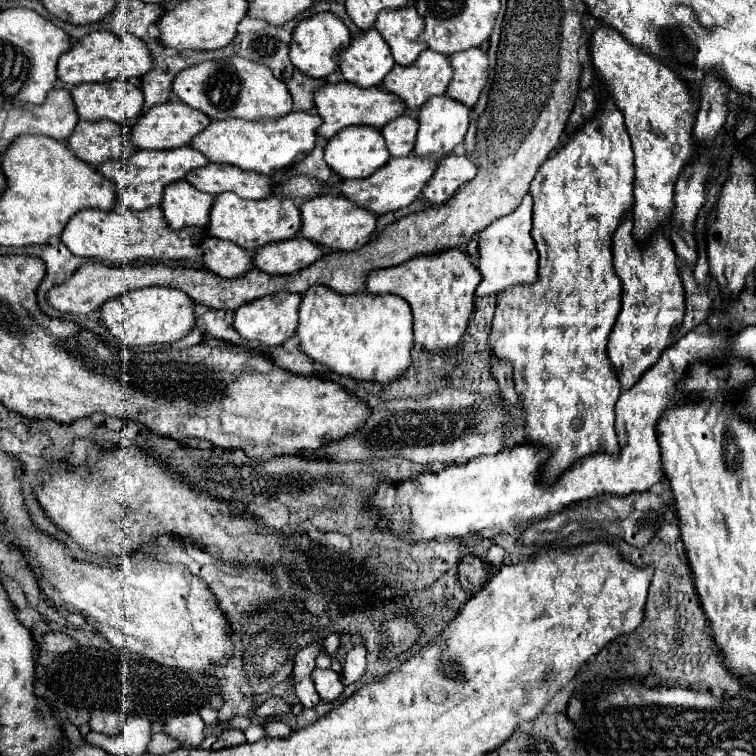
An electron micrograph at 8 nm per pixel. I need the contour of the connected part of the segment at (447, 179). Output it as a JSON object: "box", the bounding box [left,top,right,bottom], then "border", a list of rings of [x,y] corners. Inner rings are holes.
{"box":[424,154,476,204],"border":[[[448,154],[444,160],[440,160],[436,174],[432,174],[432,180],[424,186],[424,198],[430,204],[444,204],[448,202],[468,180],[476,176],[476,166],[466,156]]]}

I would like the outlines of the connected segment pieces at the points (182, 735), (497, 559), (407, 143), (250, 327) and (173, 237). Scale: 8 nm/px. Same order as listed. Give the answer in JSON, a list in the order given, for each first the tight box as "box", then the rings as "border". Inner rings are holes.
[{"box":[164,714,204,748],"border":[[[186,714],[186,716],[172,716],[166,718],[164,730],[166,736],[176,740],[180,746],[188,748],[200,748],[204,742],[204,722],[200,714]]]},{"box":[484,546,506,568],"border":[[[492,546],[492,548],[488,550],[488,554],[484,556],[484,562],[500,568],[500,566],[506,562],[506,550],[504,550],[502,546]]]},{"box":[382,114,416,156],"border":[[[404,114],[386,124],[382,130],[386,138],[386,146],[392,156],[410,156],[416,142],[416,118]]]},{"box":[234,292,300,346],"border":[[[278,292],[278,296],[262,296],[260,300],[242,304],[240,308],[234,310],[234,328],[246,340],[258,340],[266,346],[280,346],[296,332],[298,306],[300,306],[300,296],[292,292],[290,294]]]},{"box":[60,206,202,264],"border":[[[152,206],[146,210],[126,210],[126,208],[114,208],[110,212],[104,210],[80,210],[76,216],[72,216],[64,228],[64,234],[60,234],[60,240],[66,244],[66,248],[74,256],[86,256],[86,258],[98,258],[108,260],[114,264],[126,264],[136,260],[196,260],[202,256],[200,240],[192,236],[190,228],[184,230],[172,230],[168,228],[160,206]]]}]

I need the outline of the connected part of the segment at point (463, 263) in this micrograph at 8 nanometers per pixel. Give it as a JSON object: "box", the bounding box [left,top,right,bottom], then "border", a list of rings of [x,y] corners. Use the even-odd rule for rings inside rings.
{"box":[366,248,482,350],"border":[[[448,248],[440,256],[416,256],[408,264],[398,264],[396,268],[380,268],[380,272],[368,272],[366,290],[368,292],[394,292],[408,300],[414,314],[414,342],[428,350],[450,348],[462,338],[470,314],[474,310],[474,290],[482,276],[476,266],[472,266],[470,256],[462,250]]]}

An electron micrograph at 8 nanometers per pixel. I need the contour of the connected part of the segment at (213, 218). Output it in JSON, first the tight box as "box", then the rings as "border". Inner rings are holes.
{"box":[206,192,300,252],"border":[[[224,192],[214,198],[214,204],[210,208],[210,224],[206,232],[216,238],[230,240],[248,252],[254,252],[264,244],[294,238],[298,230],[300,230],[300,212],[292,200],[272,194],[256,202],[256,200],[244,200],[236,194]]]}

